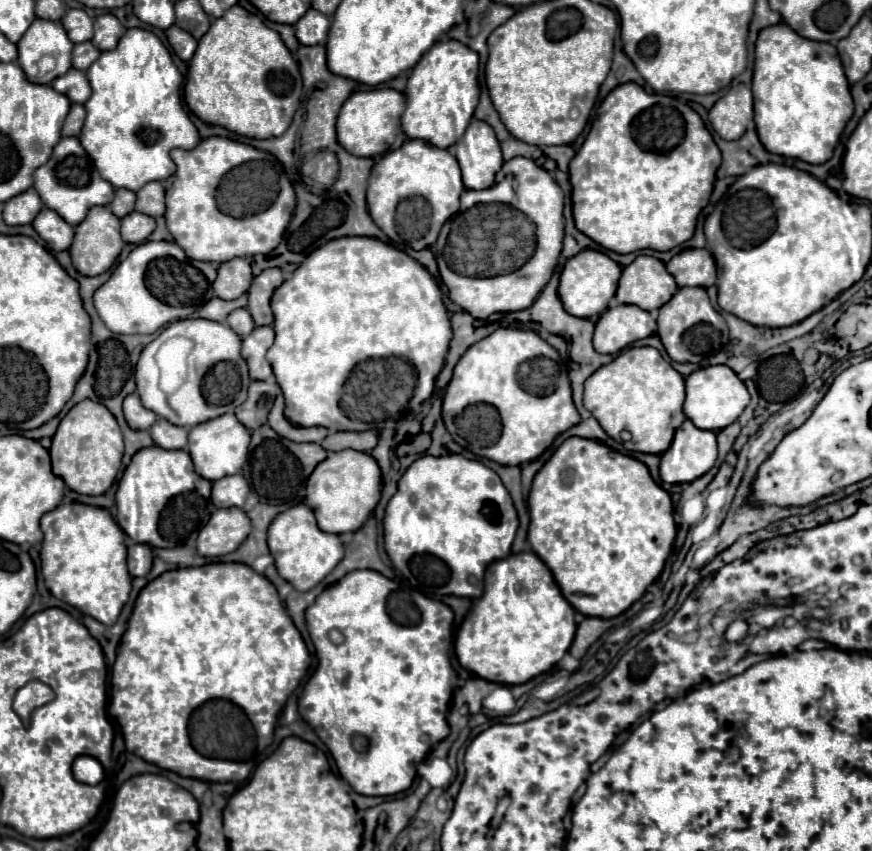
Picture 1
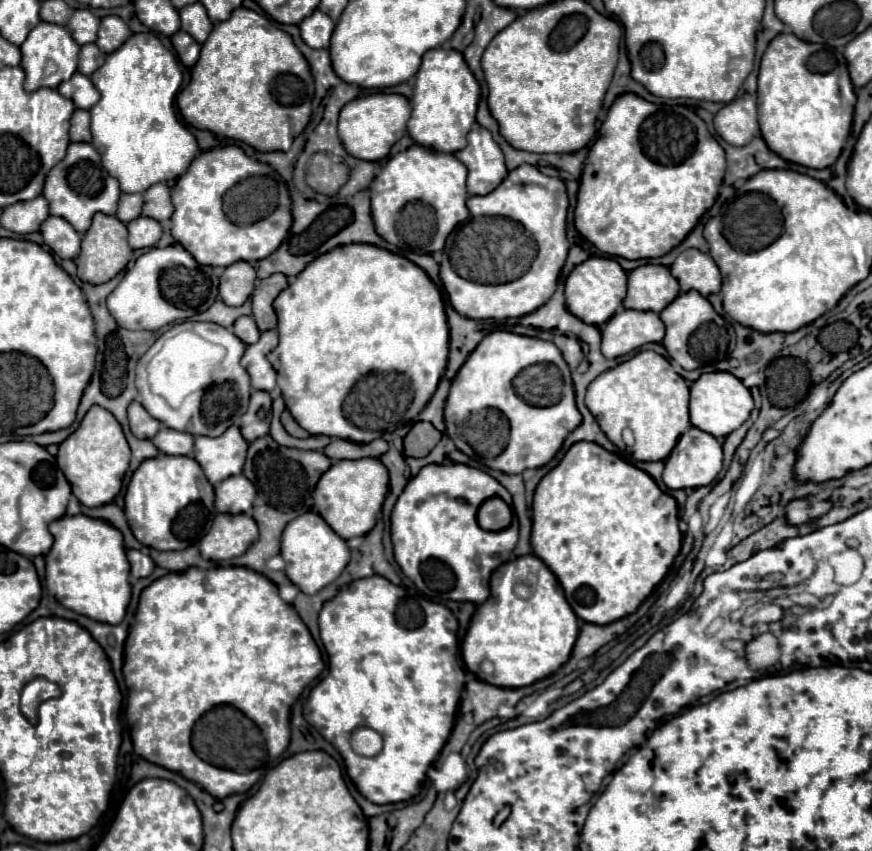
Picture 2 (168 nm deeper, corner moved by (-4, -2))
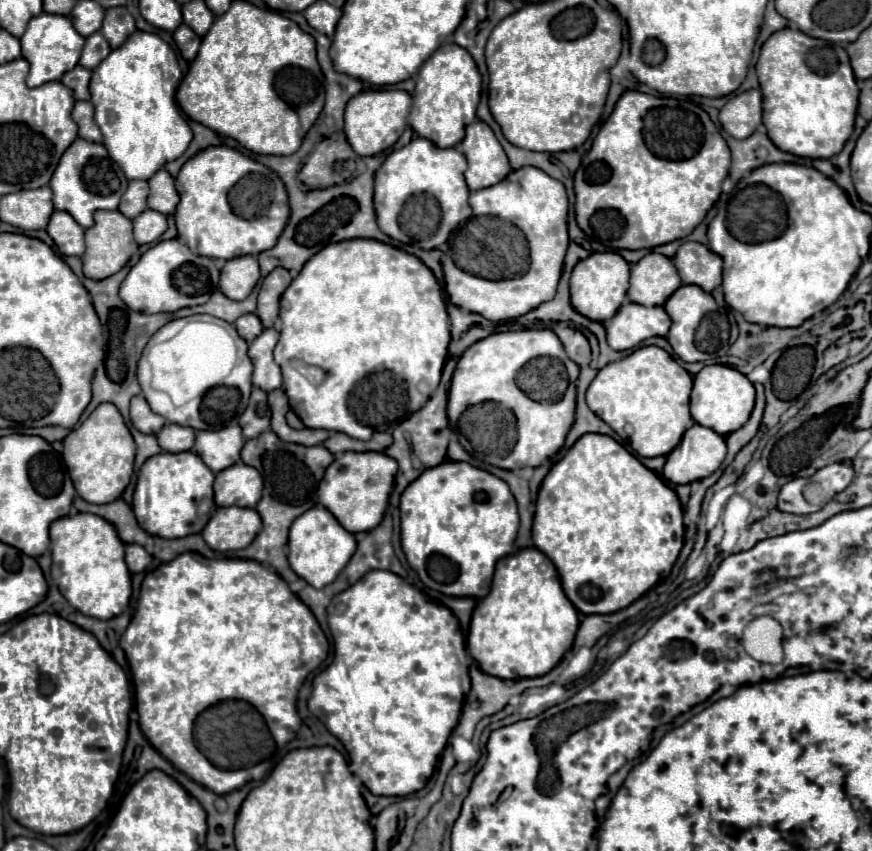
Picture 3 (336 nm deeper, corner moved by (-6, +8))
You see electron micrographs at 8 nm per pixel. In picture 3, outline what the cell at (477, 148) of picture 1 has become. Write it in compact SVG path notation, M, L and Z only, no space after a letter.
M474 122L466 126L466 138L462 140L462 154L468 160L466 182L470 190L482 190L504 180L510 172L508 158L486 122Z

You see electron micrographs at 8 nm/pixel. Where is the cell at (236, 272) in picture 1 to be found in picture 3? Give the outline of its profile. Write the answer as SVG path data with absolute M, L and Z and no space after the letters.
M240 256L228 260L220 272L220 290L230 300L244 300L260 280L258 260L254 256Z

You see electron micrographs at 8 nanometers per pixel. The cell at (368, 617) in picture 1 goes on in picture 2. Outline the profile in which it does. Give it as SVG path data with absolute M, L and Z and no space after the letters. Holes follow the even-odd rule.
M370 576L370 578L362 578L362 580L354 580L350 584L344 584L336 592L336 596L322 606L318 624L320 624L320 640L322 640L326 652L328 652L330 672L328 672L328 676L320 684L316 684L312 688L306 704L304 704L304 718L340 752L340 756L346 762L344 766L348 770L350 780L356 784L356 788L360 790L360 794L364 798L368 798L374 804L392 804L392 802L402 802L402 800L414 798L420 792L420 784L426 778L428 766L440 754L442 746L446 744L446 740L448 740L448 736L452 732L456 710L458 710L458 700L461 698L462 690L470 680L475 678L475 675L466 668L462 661L459 641L456 638L456 632L458 632L458 620L456 620L456 616L446 606L442 606L438 602L426 602L424 598L420 598L420 604L418 604L404 588L400 588L400 586L394 588L394 584L390 580L386 580L384 576ZM358 726L370 726L372 730L376 730L384 738L384 748L382 748L382 752L378 756L366 758L366 756L358 756L358 754L352 752L352 748L350 748L350 734Z

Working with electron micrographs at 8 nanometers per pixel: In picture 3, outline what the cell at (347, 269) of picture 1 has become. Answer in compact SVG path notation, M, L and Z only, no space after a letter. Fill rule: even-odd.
M356 238L320 250L320 254L304 264L300 274L282 294L280 320L284 330L280 330L280 336L284 334L284 342L278 340L274 360L282 368L284 392L290 400L290 408L294 402L292 410L306 428L324 428L344 432L350 438L368 440L374 432L386 432L420 410L440 384L450 344L444 292L422 260L390 244ZM294 358L324 368L328 378L320 386L310 384L292 366Z

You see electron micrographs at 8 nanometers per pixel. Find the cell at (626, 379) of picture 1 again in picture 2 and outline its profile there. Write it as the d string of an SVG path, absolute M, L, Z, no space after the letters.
M650 350L648 352L638 352L630 360L618 364L616 368L602 372L602 376L598 376L590 382L588 392L586 392L586 406L594 414L594 418L598 420L604 434L616 446L620 446L620 430L624 430L626 426L632 428L634 438L636 438L636 442L632 446L632 456L636 460L646 460L646 462L664 460L672 452L678 438L692 426L690 418L688 418L689 399L690 388L688 388L686 380L680 374L674 372L674 368L670 366L670 362L664 356L660 356L656 352L650 352Z

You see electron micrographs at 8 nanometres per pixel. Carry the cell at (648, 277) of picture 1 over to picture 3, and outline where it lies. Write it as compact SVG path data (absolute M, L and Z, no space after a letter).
M648 254L632 264L628 298L642 306L664 306L664 302L682 286L670 258Z

